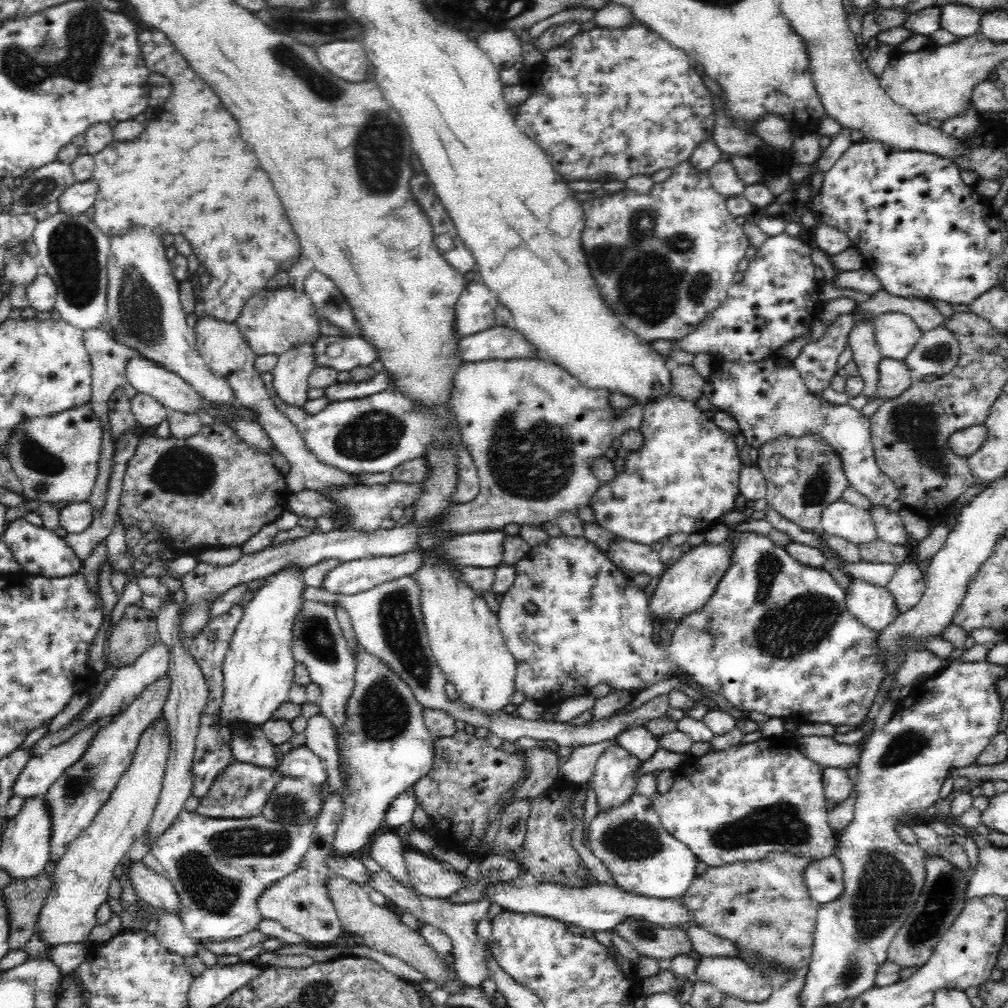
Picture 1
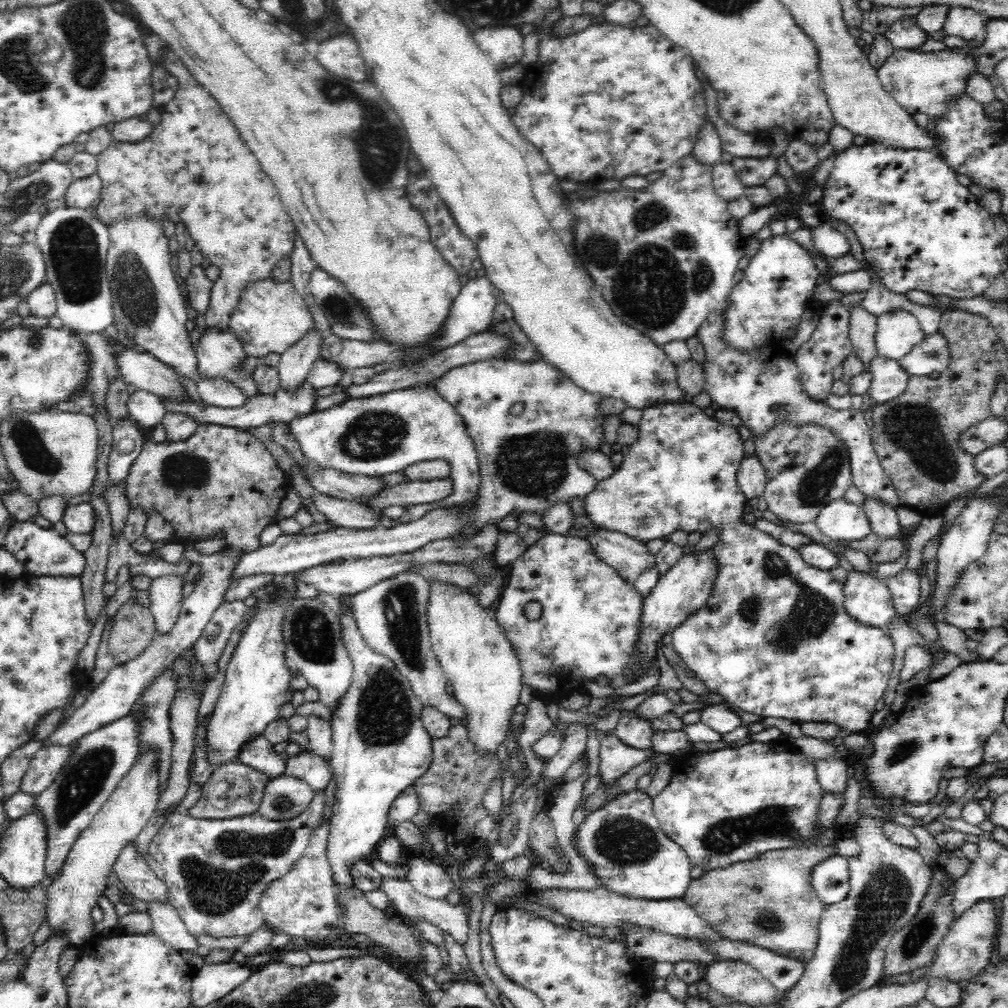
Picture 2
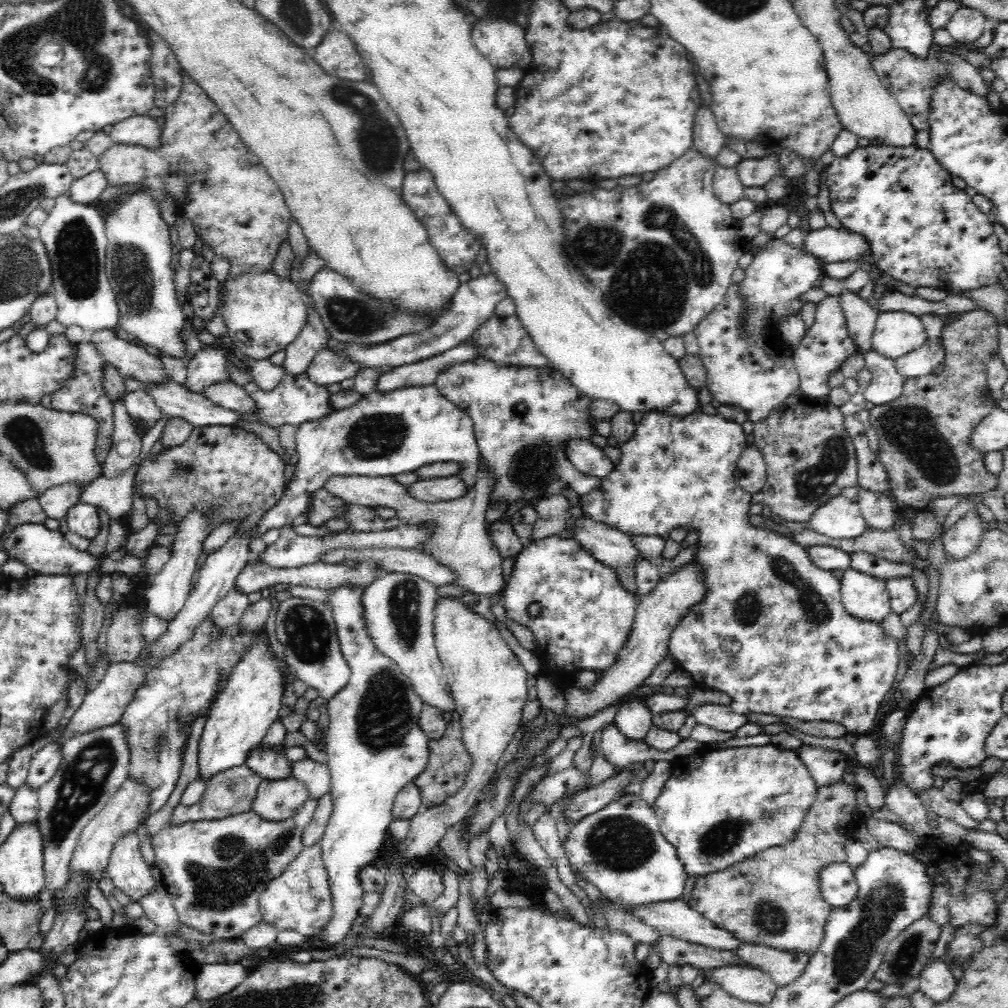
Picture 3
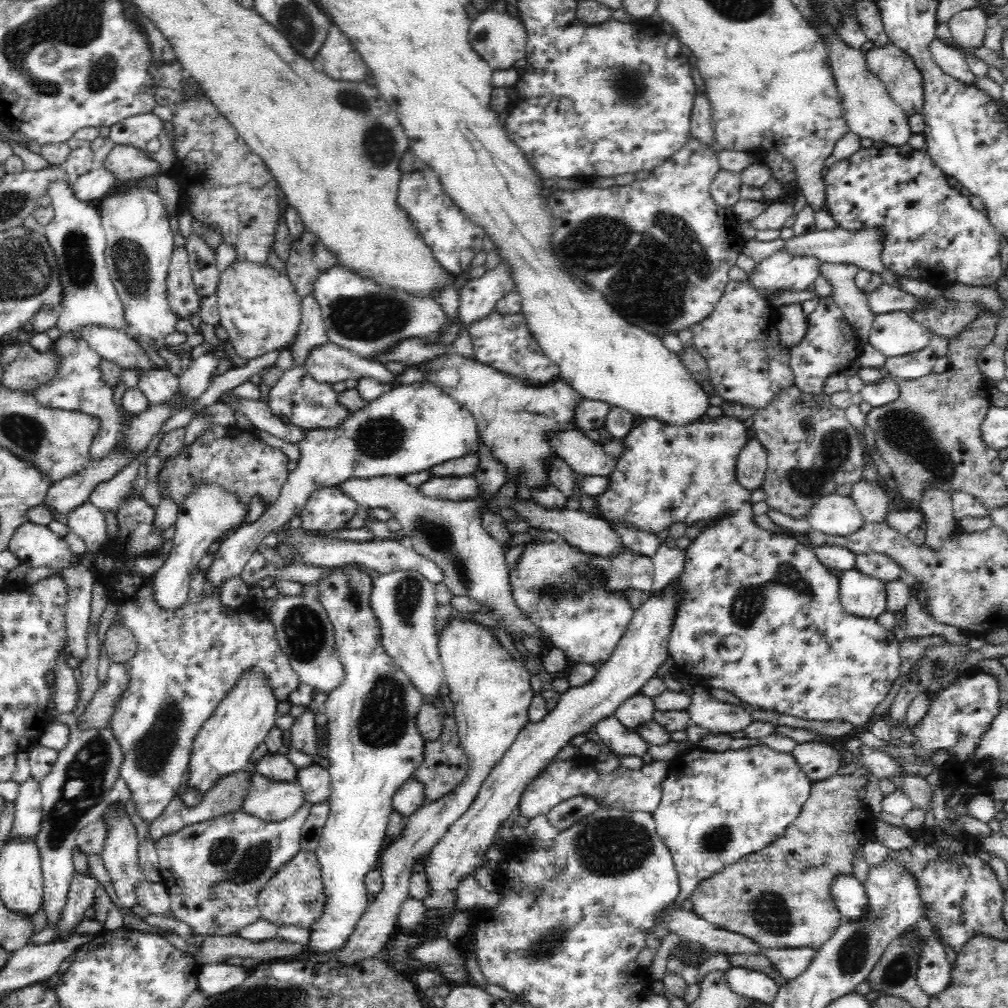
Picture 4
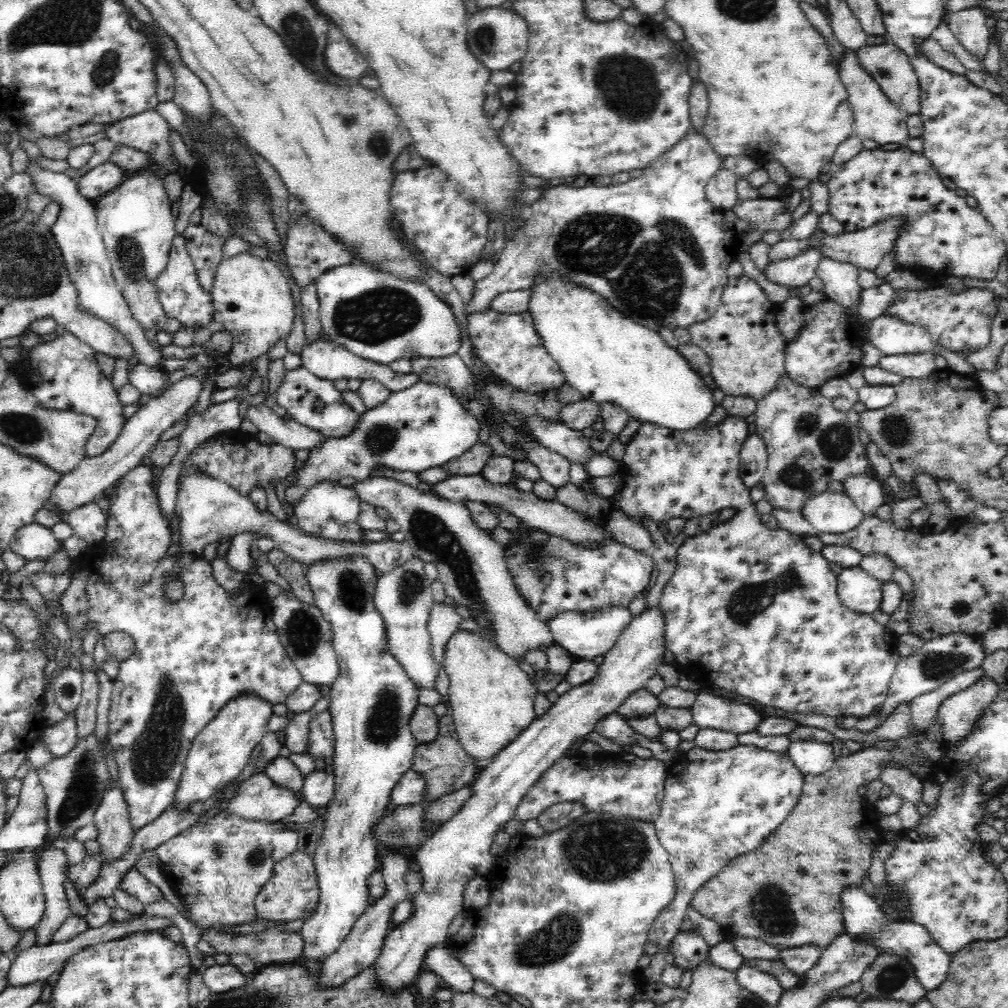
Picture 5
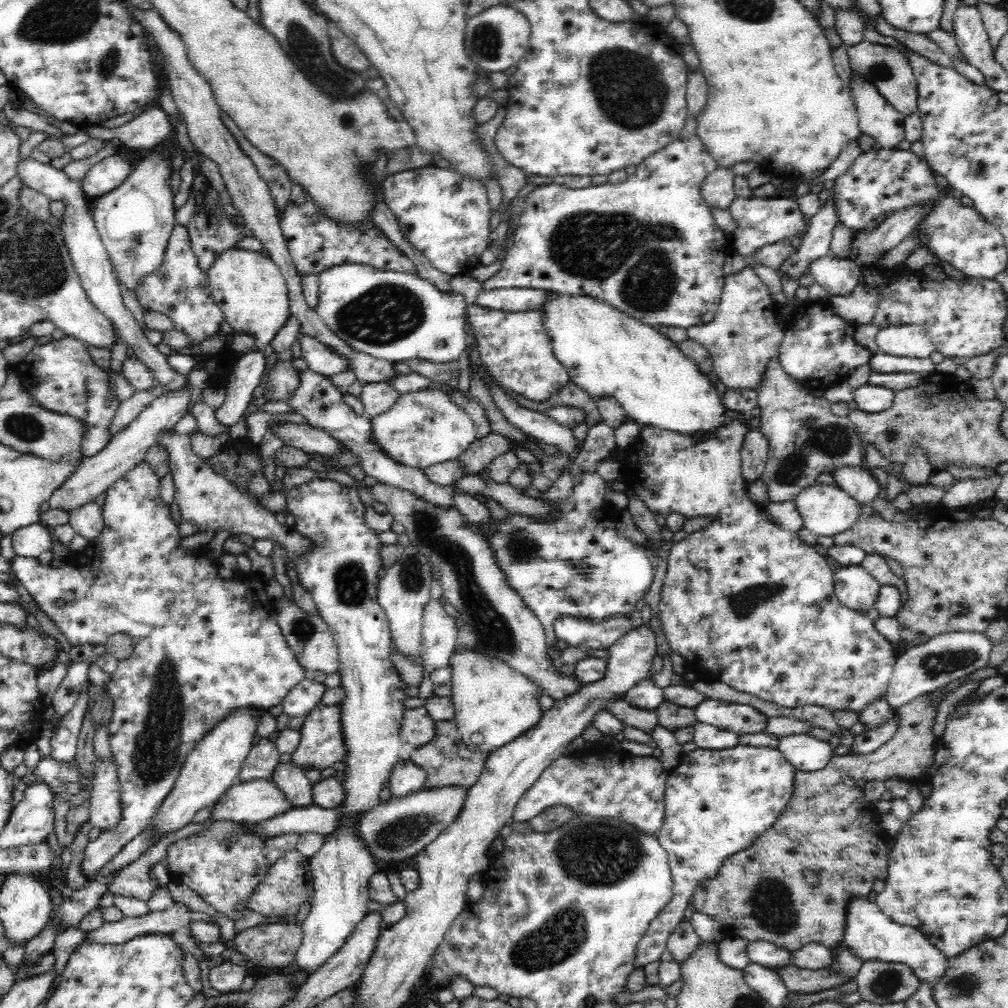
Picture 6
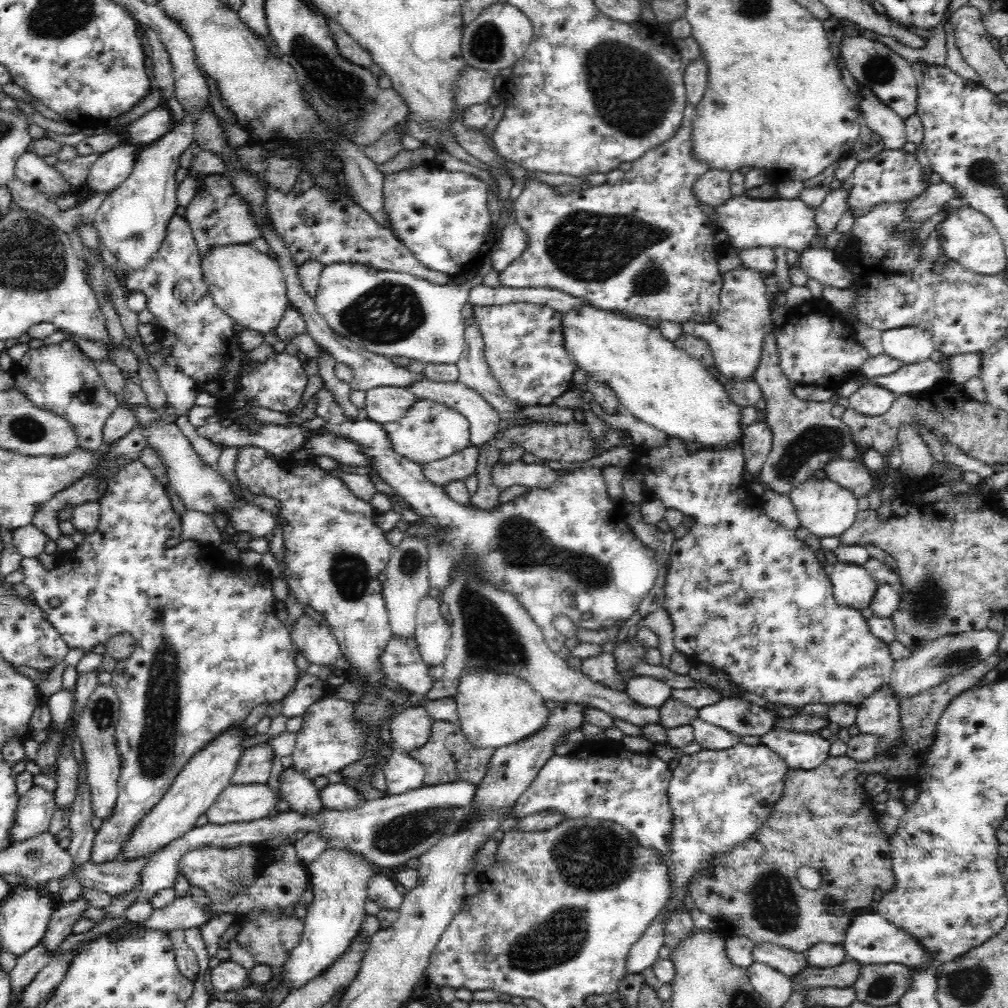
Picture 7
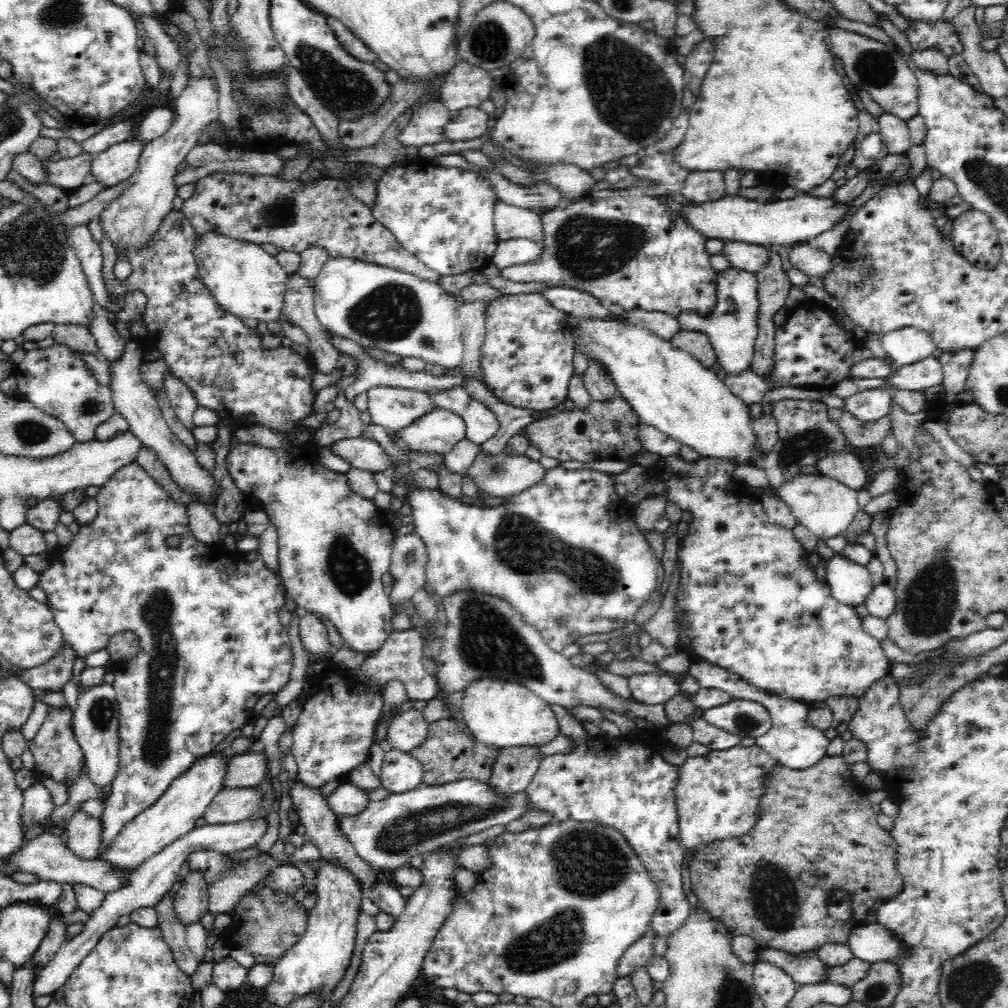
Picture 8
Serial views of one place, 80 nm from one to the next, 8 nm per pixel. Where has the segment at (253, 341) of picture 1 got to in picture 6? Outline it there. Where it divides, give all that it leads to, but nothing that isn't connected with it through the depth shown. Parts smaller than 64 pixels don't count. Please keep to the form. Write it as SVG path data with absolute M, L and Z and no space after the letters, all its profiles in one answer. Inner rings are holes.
M228 249L209 268L207 279L212 298L219 305L232 333L248 334L255 342L252 350L235 353L234 365L240 357L250 352L262 352L267 345L271 345L276 333L292 317L286 279L272 259L260 254L260 251Z

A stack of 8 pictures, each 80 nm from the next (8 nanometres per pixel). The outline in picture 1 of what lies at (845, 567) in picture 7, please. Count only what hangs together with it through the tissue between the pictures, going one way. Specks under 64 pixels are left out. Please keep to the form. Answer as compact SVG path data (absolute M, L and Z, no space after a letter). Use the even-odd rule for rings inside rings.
M856 579L845 592L848 611L875 632L888 628L901 614L887 588Z

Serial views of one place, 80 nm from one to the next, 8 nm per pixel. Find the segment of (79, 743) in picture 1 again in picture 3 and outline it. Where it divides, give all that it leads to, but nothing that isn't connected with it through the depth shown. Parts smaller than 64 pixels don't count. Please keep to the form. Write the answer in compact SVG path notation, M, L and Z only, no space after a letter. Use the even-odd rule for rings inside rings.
M58 743L46 744L32 755L25 784L36 790L44 786L56 774L61 758L61 747Z

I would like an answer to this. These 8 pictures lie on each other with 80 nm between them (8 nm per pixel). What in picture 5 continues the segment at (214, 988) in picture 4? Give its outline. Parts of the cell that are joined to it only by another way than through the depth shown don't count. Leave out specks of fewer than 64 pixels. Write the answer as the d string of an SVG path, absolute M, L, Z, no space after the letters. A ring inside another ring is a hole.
M209 961L209 966L200 971L204 985L211 993L220 994L238 988L247 981L247 977L231 963L218 965Z

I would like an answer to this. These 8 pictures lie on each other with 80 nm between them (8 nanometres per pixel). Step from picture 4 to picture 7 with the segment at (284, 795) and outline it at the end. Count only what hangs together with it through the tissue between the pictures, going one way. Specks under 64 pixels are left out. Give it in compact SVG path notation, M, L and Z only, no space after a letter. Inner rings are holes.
M230 783L205 813L210 823L223 825L268 817L272 810L281 813L291 808L268 783Z

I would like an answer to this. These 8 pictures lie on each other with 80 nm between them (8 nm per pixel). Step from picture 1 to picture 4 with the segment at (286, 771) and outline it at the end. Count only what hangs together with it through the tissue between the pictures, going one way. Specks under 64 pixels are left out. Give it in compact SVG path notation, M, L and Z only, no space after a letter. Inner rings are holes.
M316 762L296 768L297 782L304 789L305 802L322 802L329 797L331 791L330 773L326 768L321 767Z

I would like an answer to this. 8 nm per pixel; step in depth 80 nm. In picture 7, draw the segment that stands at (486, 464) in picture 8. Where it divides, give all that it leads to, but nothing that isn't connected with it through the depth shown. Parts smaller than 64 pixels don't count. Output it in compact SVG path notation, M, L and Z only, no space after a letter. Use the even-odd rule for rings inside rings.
M520 460L505 467L498 467L495 463L492 476L501 490L514 484L524 484L532 489L547 489L560 476L561 471L550 469L541 463L525 464Z

